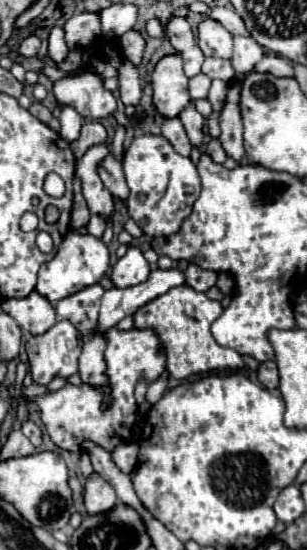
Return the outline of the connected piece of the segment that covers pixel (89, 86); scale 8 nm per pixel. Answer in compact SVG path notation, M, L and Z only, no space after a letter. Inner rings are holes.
M91 71L57 81L53 93L59 105L73 105L85 119L103 119L113 115L117 107L113 93L103 89L101 75Z

